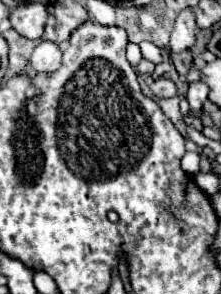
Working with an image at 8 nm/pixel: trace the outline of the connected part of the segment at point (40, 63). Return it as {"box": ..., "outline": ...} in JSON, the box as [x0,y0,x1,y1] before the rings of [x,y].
{"box":[29,39,61,71],"outline":[[[41,39],[35,47],[29,63],[35,71],[55,71],[61,65],[61,49],[57,43]]]}

